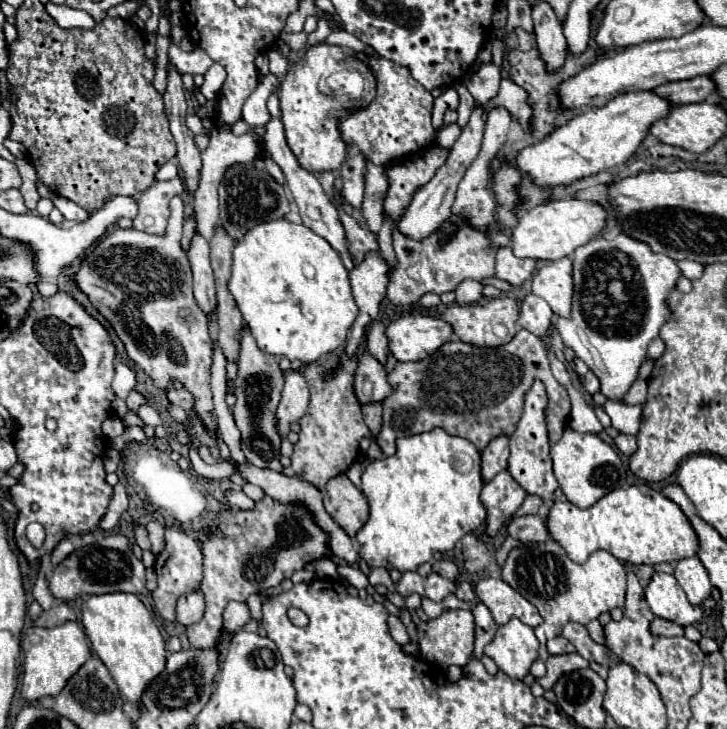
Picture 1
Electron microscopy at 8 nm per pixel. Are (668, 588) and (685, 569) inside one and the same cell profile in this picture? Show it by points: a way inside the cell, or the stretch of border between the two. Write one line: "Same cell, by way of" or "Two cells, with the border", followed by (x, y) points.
Two cells, with the border (673, 574), (678, 580), (680, 587), (686, 592), (688, 601), (692, 605), (702, 606)

